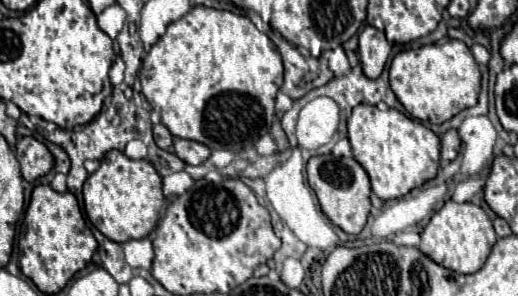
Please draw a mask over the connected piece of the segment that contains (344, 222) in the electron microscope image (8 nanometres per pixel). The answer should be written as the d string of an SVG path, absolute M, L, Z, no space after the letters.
M333 155L311 157L307 163L307 181L319 199L321 211L331 219L331 223L335 223L337 227L341 227L345 233L351 235L357 235L365 227L365 221L371 211L369 201L371 187L365 169L353 157L349 159L345 157L337 159Z

